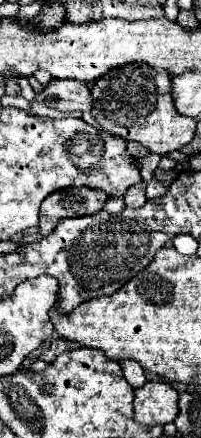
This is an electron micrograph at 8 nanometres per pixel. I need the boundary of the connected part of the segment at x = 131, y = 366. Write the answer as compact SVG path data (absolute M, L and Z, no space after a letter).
M121 360L121 370L123 370L123 376L125 380L131 384L131 388L141 388L145 384L145 372L143 368L135 362L135 360Z

